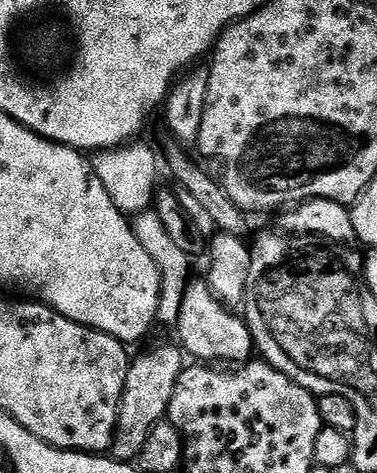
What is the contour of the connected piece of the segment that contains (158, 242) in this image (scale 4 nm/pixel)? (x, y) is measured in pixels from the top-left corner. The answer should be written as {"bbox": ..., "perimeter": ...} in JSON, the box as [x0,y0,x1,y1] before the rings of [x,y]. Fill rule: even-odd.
{"bbox":[92,141,192,325],"perimeter":[[[131,141],[120,147],[97,152],[92,159],[92,174],[97,179],[98,184],[106,190],[108,197],[116,205],[116,209],[133,217],[132,226],[136,241],[140,241],[140,245],[144,245],[144,253],[148,253],[148,257],[152,257],[152,261],[156,261],[158,271],[162,275],[157,322],[174,325],[178,322],[180,304],[184,301],[186,286],[192,277],[190,275],[192,259],[191,256],[184,253],[184,249],[179,249],[168,238],[168,233],[165,232],[164,225],[160,222],[157,210],[142,211],[149,203],[151,206],[152,192],[155,190],[154,178],[158,175],[160,159],[154,156],[154,151],[148,144],[138,142],[142,141]],[[137,211],[142,212],[135,217],[134,214]]]}

